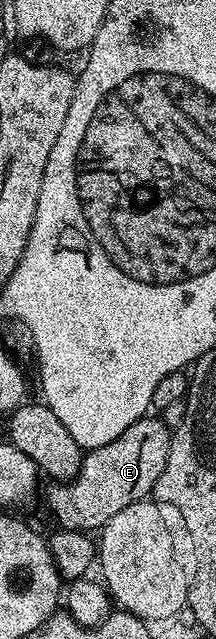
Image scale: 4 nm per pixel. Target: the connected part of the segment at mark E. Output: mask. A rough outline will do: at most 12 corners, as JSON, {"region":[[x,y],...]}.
{"region":[[142,416],[52,483],[59,528],[94,533],[154,493],[172,429]]}

